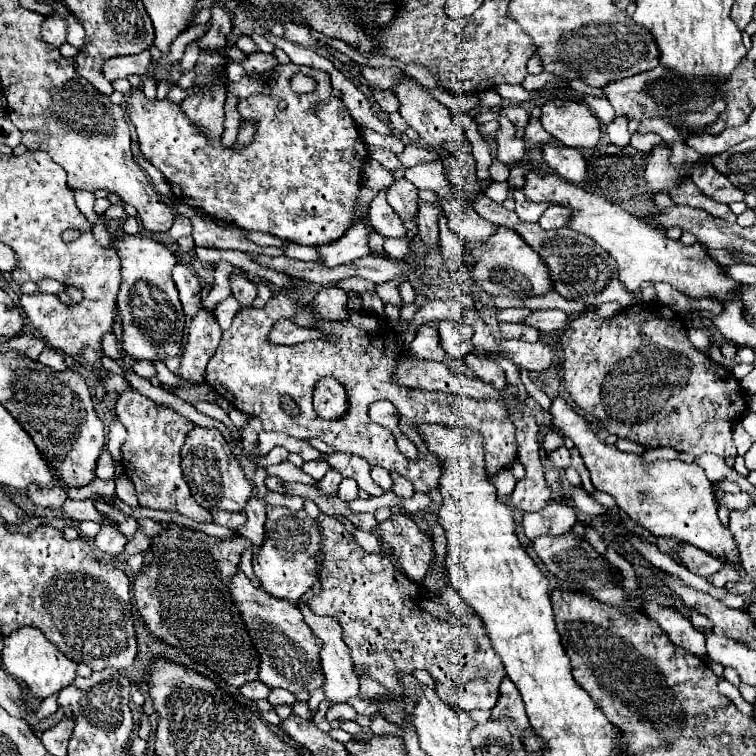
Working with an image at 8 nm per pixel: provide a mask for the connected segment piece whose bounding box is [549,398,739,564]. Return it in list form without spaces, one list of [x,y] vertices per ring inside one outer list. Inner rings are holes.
[[[563,398],[551,400],[553,428],[571,438],[581,458],[591,472],[591,482],[597,490],[607,492],[615,498],[617,506],[637,524],[647,528],[653,536],[677,536],[679,540],[693,544],[713,556],[727,560],[729,564],[739,562],[735,542],[729,528],[721,526],[717,518],[717,504],[713,496],[713,484],[707,480],[703,468],[681,460],[653,460],[647,462],[641,454],[621,452],[617,446],[609,446],[597,438],[589,428],[587,420],[579,416]]]

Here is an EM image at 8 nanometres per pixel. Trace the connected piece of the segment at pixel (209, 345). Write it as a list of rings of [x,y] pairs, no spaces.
[[[201,308],[188,323],[187,346],[184,346],[179,368],[181,378],[189,378],[195,382],[203,380],[203,368],[207,366],[211,354],[221,340],[221,326],[217,318],[213,320],[209,316],[215,316],[213,310]]]

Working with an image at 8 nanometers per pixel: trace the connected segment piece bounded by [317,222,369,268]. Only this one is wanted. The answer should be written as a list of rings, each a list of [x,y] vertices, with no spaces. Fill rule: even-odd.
[[[361,222],[355,224],[353,228],[349,228],[349,232],[345,232],[341,240],[333,244],[317,246],[317,252],[321,256],[319,264],[327,268],[335,268],[341,264],[351,264],[363,256],[369,256],[367,238],[369,238],[369,228]]]

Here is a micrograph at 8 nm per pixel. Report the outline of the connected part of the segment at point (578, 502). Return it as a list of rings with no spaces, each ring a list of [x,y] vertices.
[[[573,488],[573,492],[571,492],[571,498],[573,498],[573,502],[575,502],[575,506],[579,508],[579,510],[583,510],[585,514],[589,514],[589,516],[599,516],[599,514],[609,514],[609,510],[605,508],[605,506],[601,506],[599,502],[595,502],[583,488]]]

